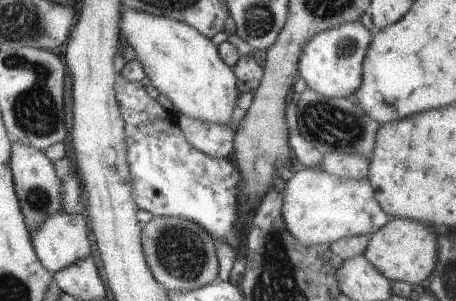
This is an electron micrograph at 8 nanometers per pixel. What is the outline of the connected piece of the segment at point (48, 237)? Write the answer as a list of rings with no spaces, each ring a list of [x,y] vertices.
[[[59,210],[42,220],[37,228],[28,230],[35,254],[44,268],[54,273],[73,261],[88,257],[90,255],[90,241],[86,235],[88,226],[84,213],[67,214]]]

